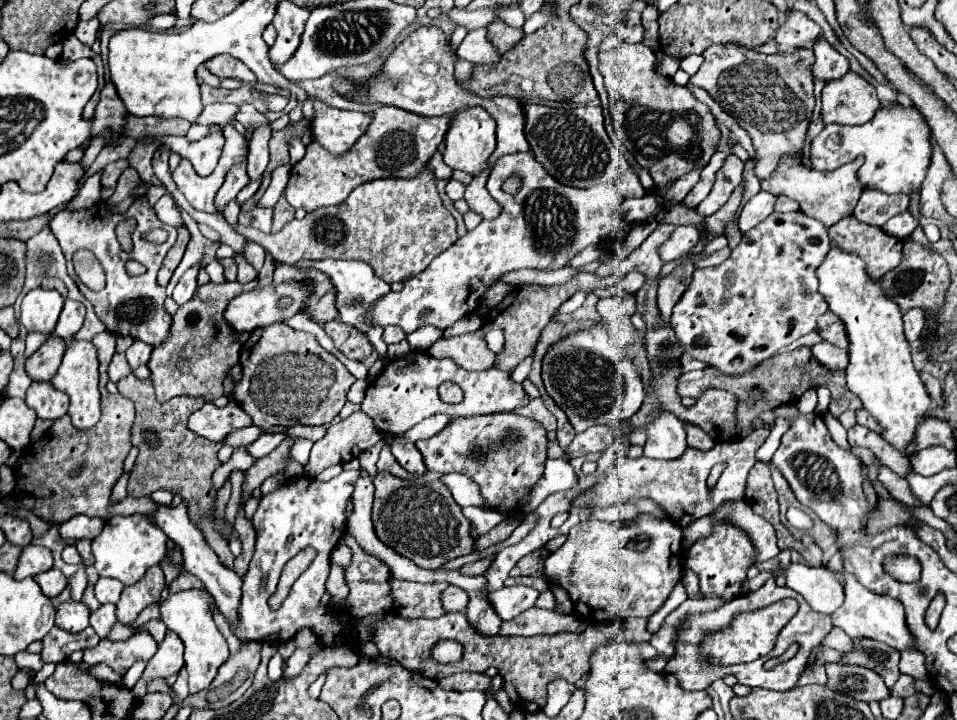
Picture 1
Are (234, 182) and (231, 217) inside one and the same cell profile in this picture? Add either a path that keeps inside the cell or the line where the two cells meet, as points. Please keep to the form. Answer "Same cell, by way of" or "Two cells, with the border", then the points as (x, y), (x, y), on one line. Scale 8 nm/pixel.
Two cells, with the border (221, 212), (224, 211), (226, 205), (230, 201), (236, 199)

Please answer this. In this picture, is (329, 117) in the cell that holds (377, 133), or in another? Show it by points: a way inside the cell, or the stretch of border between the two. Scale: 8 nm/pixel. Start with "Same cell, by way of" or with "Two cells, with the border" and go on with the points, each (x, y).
Two cells, with the border (313, 141), (319, 142), (320, 146), (323, 146), (332, 154), (342, 155), (368, 129), (372, 113)

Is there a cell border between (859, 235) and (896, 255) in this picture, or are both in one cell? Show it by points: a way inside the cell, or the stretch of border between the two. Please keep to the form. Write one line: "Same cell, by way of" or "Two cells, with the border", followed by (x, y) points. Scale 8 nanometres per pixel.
Same cell, by way of (877, 252)

